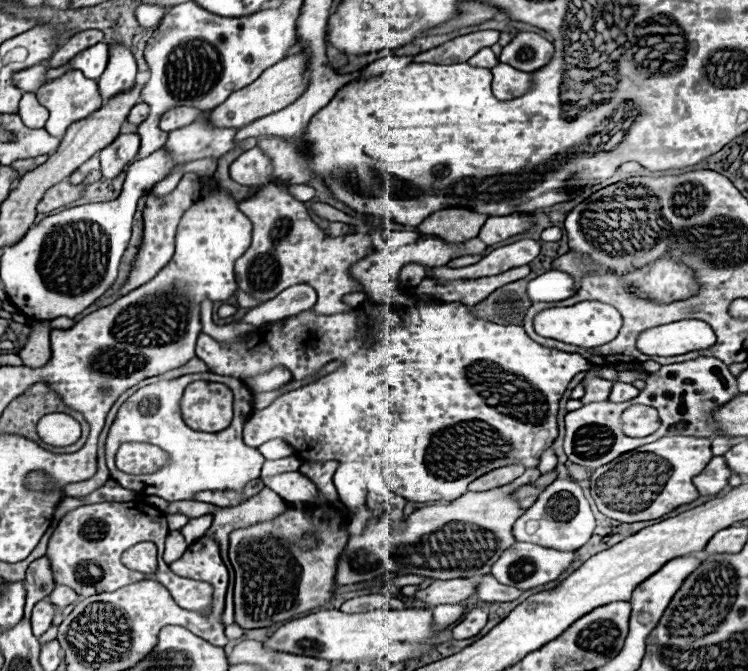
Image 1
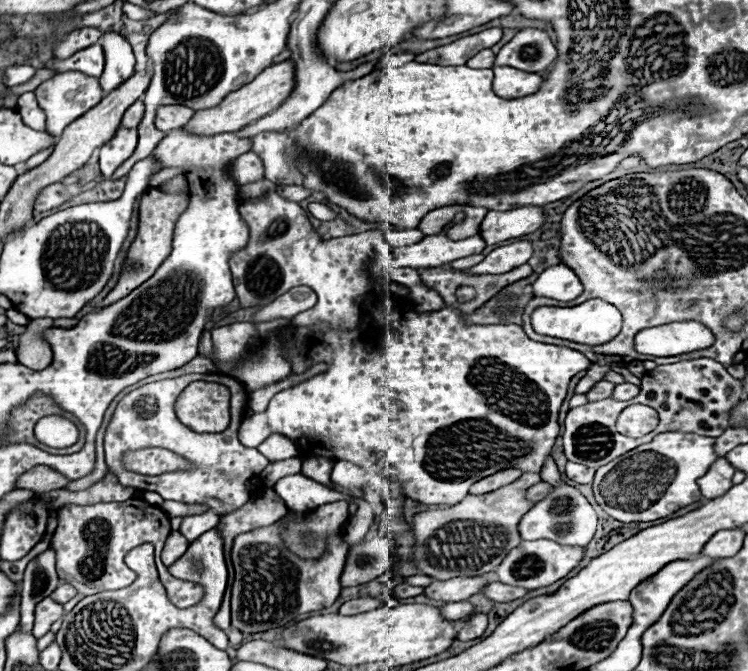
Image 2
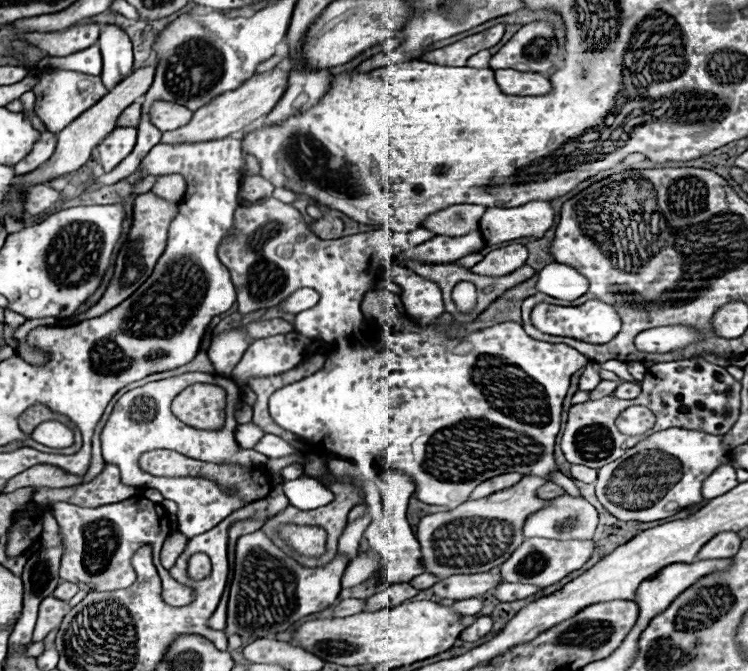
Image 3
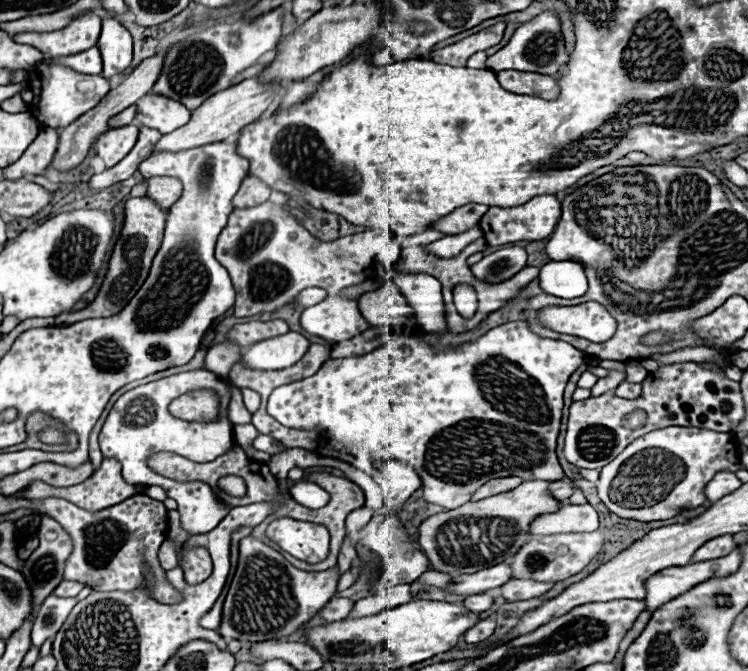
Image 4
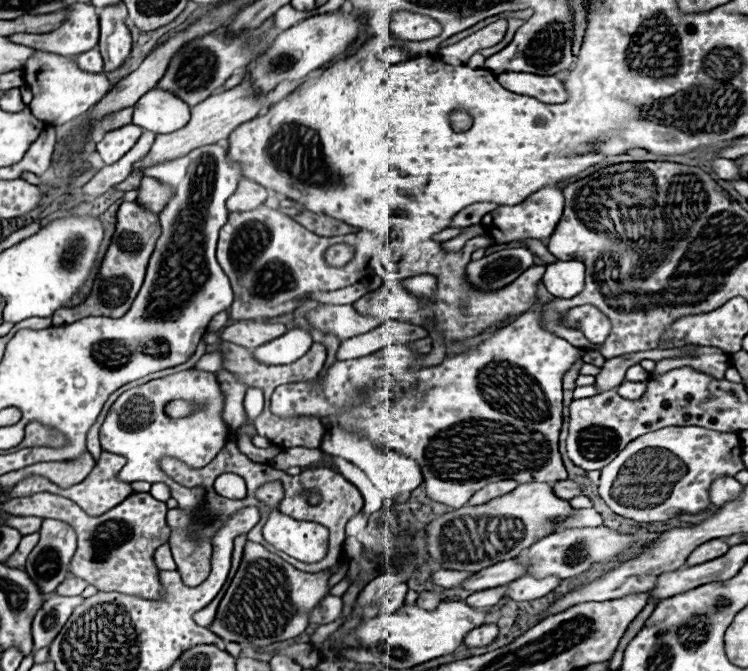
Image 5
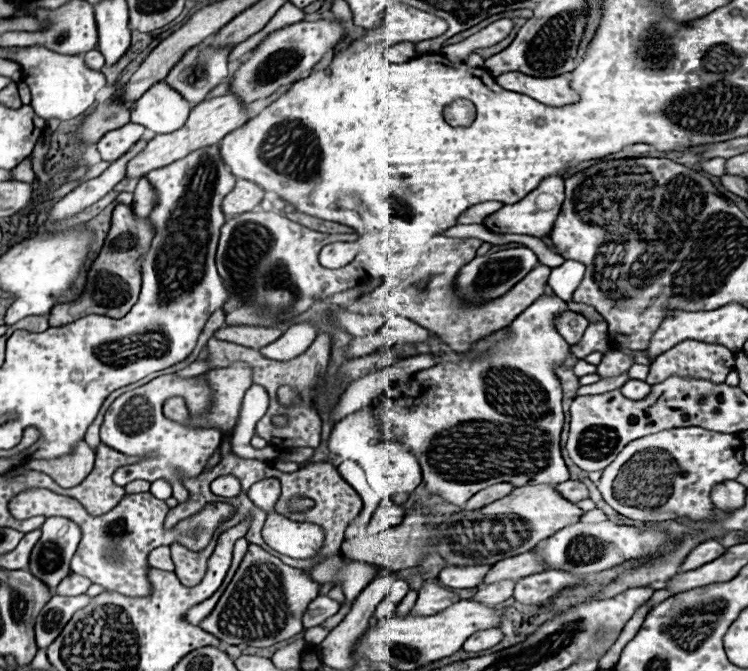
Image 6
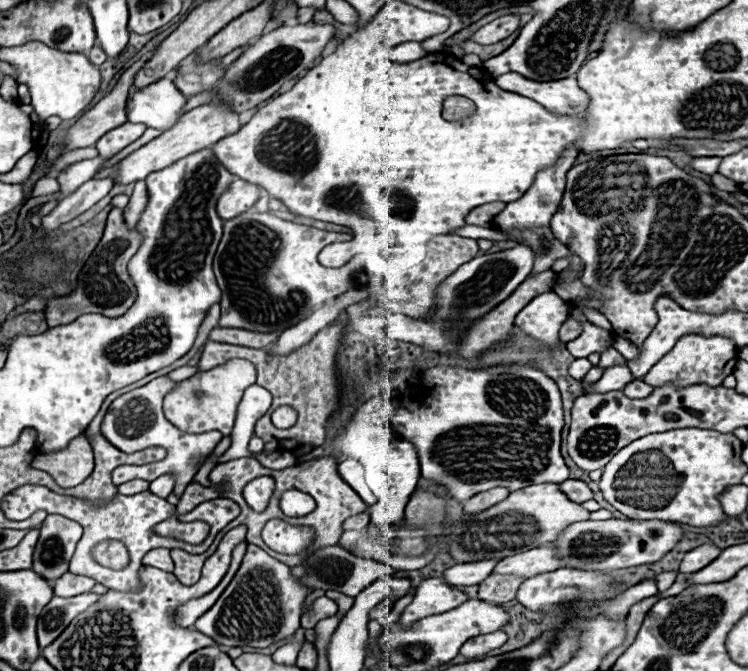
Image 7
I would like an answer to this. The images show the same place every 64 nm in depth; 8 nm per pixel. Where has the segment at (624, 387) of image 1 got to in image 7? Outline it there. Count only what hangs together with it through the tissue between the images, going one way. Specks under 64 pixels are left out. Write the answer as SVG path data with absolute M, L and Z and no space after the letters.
M632 380L630 384L626 384L624 388L624 394L628 398L644 398L644 396L650 396L654 392L654 388L650 384L644 384L642 380Z

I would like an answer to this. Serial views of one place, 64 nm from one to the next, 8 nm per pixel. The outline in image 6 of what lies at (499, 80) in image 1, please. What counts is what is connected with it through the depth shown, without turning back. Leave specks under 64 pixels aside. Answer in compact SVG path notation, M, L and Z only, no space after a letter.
M506 72L496 78L496 82L512 92L520 92L540 100L548 106L564 106L578 100L576 92L570 88L570 80L564 76L554 78L534 78L522 72Z

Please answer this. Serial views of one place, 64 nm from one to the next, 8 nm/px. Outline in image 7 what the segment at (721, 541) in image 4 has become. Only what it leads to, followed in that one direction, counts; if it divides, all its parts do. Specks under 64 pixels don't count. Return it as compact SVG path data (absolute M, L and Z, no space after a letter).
M702 544L690 552L684 554L684 560L680 564L680 572L682 574L690 574L690 572L698 572L700 568L708 566L712 560L716 560L716 556L722 550L716 544Z

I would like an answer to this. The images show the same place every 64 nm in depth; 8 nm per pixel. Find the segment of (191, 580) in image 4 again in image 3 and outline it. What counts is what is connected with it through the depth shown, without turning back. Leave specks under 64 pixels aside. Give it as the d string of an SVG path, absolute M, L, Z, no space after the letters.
M194 554L188 562L188 574L194 580L202 580L206 576L206 572L210 570L210 560L206 554Z

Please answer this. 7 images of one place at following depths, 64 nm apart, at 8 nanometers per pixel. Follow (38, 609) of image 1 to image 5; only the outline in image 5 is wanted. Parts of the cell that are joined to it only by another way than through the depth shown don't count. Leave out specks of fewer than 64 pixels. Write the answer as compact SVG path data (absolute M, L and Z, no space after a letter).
M48 596L38 610L34 624L32 624L32 638L34 638L34 650L40 650L48 646L56 634L62 630L64 622L72 614L72 610L82 604L82 596Z

